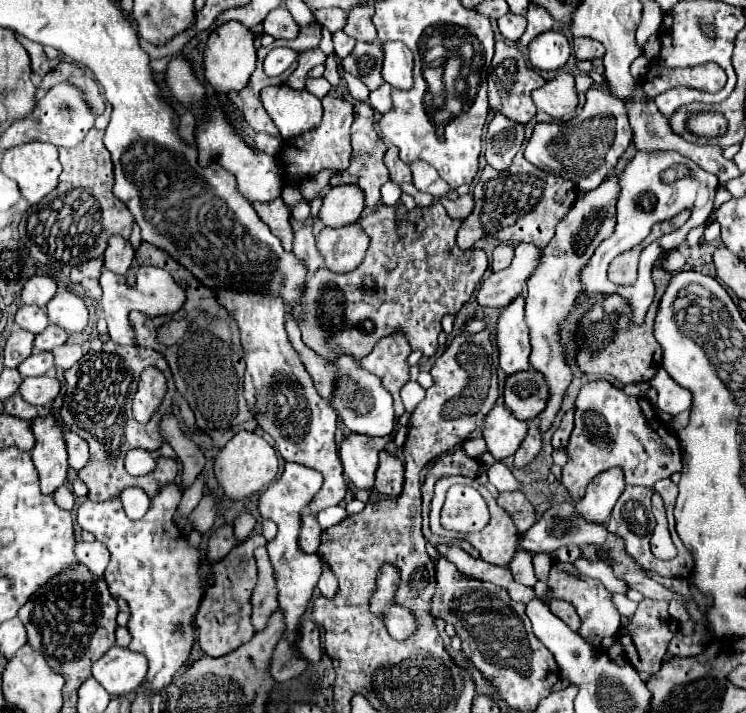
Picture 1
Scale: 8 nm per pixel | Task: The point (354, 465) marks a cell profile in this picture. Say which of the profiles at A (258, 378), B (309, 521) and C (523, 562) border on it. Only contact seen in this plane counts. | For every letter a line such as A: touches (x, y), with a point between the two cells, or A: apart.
A: touches (341, 464)
B: apart
C: apart

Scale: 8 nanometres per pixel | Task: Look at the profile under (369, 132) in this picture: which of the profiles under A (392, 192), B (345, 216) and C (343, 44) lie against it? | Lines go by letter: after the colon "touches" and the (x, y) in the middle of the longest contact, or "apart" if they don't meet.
A: touches (380, 191)
B: touches (354, 184)
C: apart

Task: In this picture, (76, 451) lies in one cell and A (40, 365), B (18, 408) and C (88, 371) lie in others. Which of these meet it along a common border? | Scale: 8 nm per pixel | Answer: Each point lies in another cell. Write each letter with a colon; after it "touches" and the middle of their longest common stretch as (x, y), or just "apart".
A: apart
B: apart
C: touches (86, 444)

